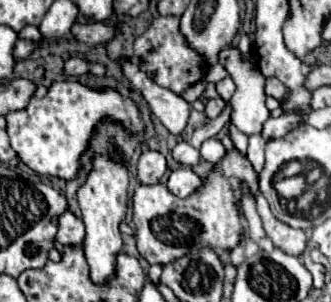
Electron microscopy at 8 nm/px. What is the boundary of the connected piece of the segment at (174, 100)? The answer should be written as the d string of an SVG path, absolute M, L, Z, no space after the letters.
M125 62L123 64L123 74L127 76L127 80L131 82L133 88L139 88L143 92L143 96L147 98L153 114L161 120L161 124L175 136L179 136L187 122L189 122L189 114L191 114L191 104L181 98L179 94L161 88L159 84L155 84L145 72L139 70L137 64L133 62Z

